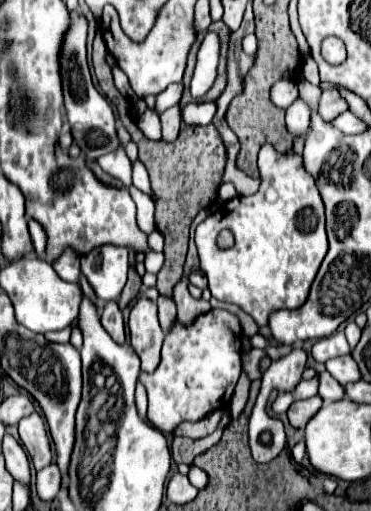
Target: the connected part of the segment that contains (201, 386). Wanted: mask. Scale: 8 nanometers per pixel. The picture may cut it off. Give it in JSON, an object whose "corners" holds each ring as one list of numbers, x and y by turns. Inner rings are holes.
{"corners":[[206,208,202,209,193,220,193,223,191,223,187,261,185,261,185,267,183,267,183,279,175,285,173,297,159,297,159,299,157,299,161,327,163,327,165,331,169,331,169,333,165,335,165,343,163,343,161,363,159,363,159,367,157,367,153,373,141,371,141,375,139,375,139,381,145,385,147,397,149,397,149,413,147,413,147,417,149,417,149,421,151,421,159,431,173,431,181,421,199,421,199,419,203,419,209,411,227,407,229,401,231,401,233,389,235,389,235,385,237,385,239,373,241,373,241,335,243,335,243,333,241,333,239,319,237,319,233,313,225,311,225,309,211,309,209,301,203,298,196,299,195,297,191,297,191,293,187,291,189,275,199,269,199,257,197,257,194,234,196,227,209,215,209,212,205,212,205,210],[175,315,177,315,181,321,189,321,189,319,193,319,193,317,195,317,195,319,193,319,189,325,183,325,181,321,175,321]]}

